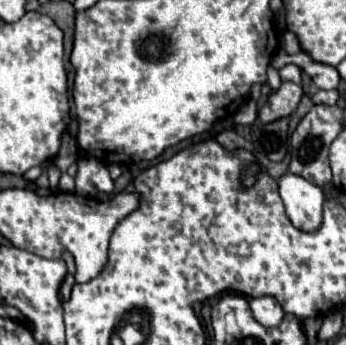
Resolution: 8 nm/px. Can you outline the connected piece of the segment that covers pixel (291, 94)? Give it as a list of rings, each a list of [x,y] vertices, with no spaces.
[[[283,81],[281,87],[277,91],[273,91],[269,95],[267,103],[259,109],[259,119],[263,123],[271,123],[271,121],[277,121],[281,117],[291,115],[299,105],[301,95],[303,95],[301,85],[291,83],[291,81]]]

